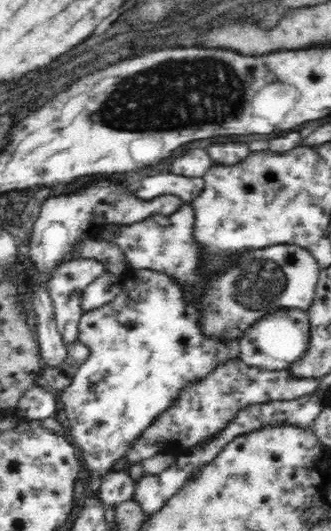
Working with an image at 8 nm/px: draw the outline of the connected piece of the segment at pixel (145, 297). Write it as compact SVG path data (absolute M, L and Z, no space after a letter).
M151 270L130 271L128 275L122 277L121 289L119 294L110 303L107 303L103 309L99 309L95 312L84 313L81 316L79 324L79 341L87 347L87 357L79 363L79 367L75 369L73 377L71 377L71 383L65 385L60 390L54 390L59 404L65 405L65 413L67 413L67 423L69 423L69 433L71 437L75 439L73 443L79 445L77 447L78 457L81 457L81 463L83 463L83 469L85 473L89 475L87 481L85 481L85 499L93 499L99 501L101 493L101 484L104 477L111 471L115 470L115 465L124 461L121 460L126 456L127 452L133 449L135 443L137 443L138 437L143 435L143 432L147 431L151 425L155 424L158 417L165 413L174 403L182 396L184 389L190 385L197 384L198 381L207 377L208 373L214 372L219 365L227 363L229 360L240 359L240 342L217 342L211 339L203 338L201 332L199 332L199 326L197 326L197 313L188 305L184 303L184 299L181 298L183 292L179 291L179 285L175 284L171 278Z

